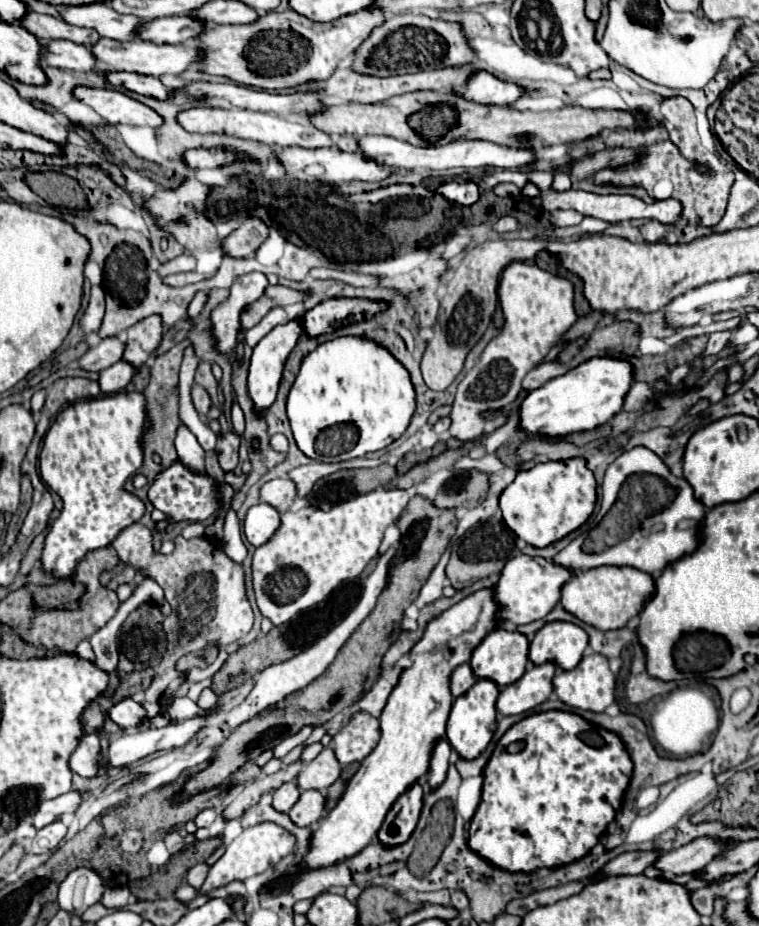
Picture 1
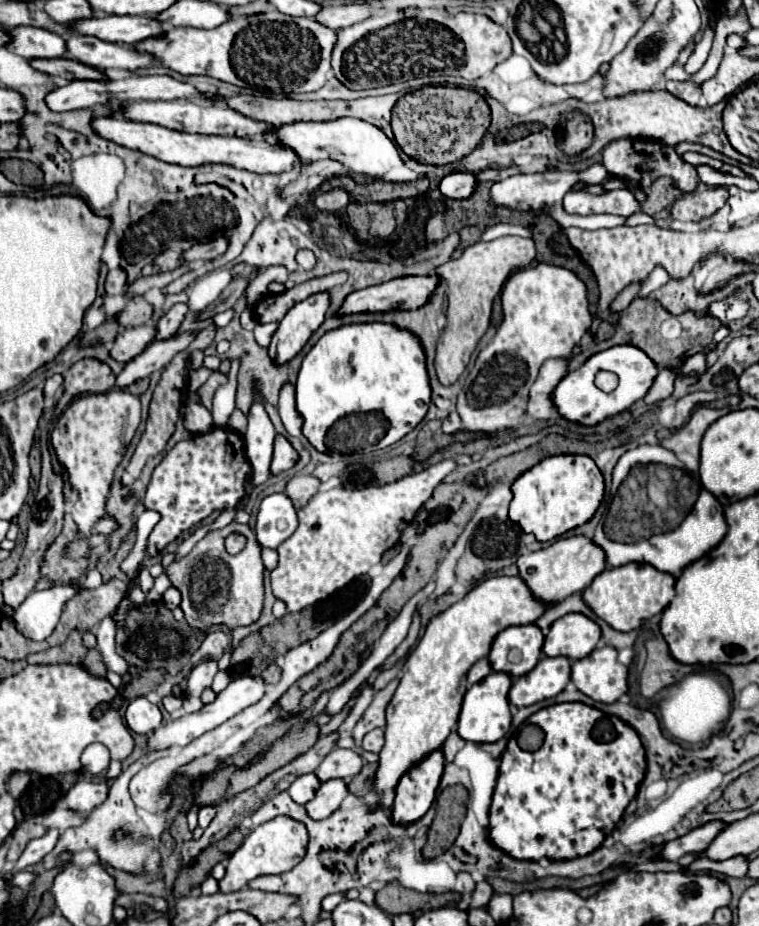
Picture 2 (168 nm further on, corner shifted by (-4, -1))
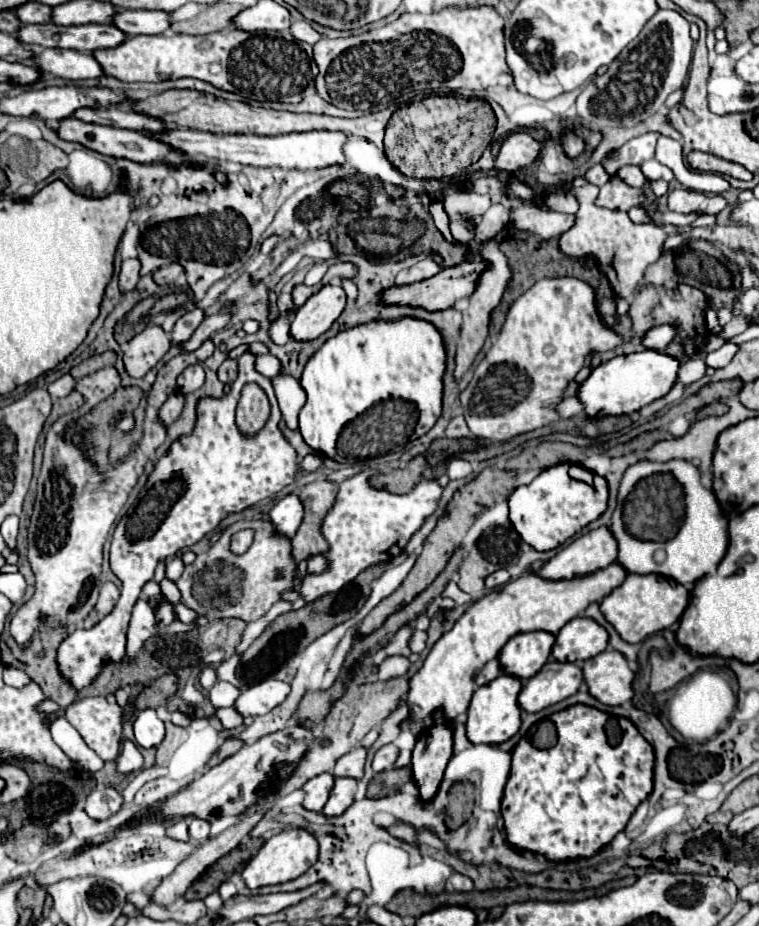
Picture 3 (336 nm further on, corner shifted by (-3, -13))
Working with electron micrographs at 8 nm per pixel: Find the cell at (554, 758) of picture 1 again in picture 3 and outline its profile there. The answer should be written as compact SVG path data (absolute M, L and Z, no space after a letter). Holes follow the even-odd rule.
M586 704L564 708L552 714L550 720L558 728L558 744L548 750L536 748L528 738L516 744L500 812L508 840L518 850L538 852L554 862L588 858L612 842L612 838L624 830L636 806L650 796L654 788L654 748L628 718L612 716Z

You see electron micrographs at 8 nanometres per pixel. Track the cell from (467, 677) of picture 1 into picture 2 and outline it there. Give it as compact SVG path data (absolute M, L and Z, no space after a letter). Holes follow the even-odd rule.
M481 658L479 662L475 662L467 674L467 684L477 684L479 680L483 680L485 676L491 674L491 666L489 666L489 660L487 658Z

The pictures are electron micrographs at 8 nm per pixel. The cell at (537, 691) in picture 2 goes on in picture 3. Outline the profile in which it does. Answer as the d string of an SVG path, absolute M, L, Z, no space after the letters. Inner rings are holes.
M550 660L538 674L524 682L524 688L518 696L520 708L526 712L540 712L576 694L582 682L582 668L572 662Z

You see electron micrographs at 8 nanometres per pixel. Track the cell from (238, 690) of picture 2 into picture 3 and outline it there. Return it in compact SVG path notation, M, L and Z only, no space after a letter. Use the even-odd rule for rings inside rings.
M270 676L262 684L244 690L236 700L236 708L242 716L268 714L272 708L282 704L288 694L290 694L290 684Z

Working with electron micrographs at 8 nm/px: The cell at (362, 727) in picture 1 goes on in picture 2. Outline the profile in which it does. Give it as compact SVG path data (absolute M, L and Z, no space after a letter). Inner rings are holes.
M375 728L367 732L363 738L363 750L377 754L381 748L383 748L383 728Z

